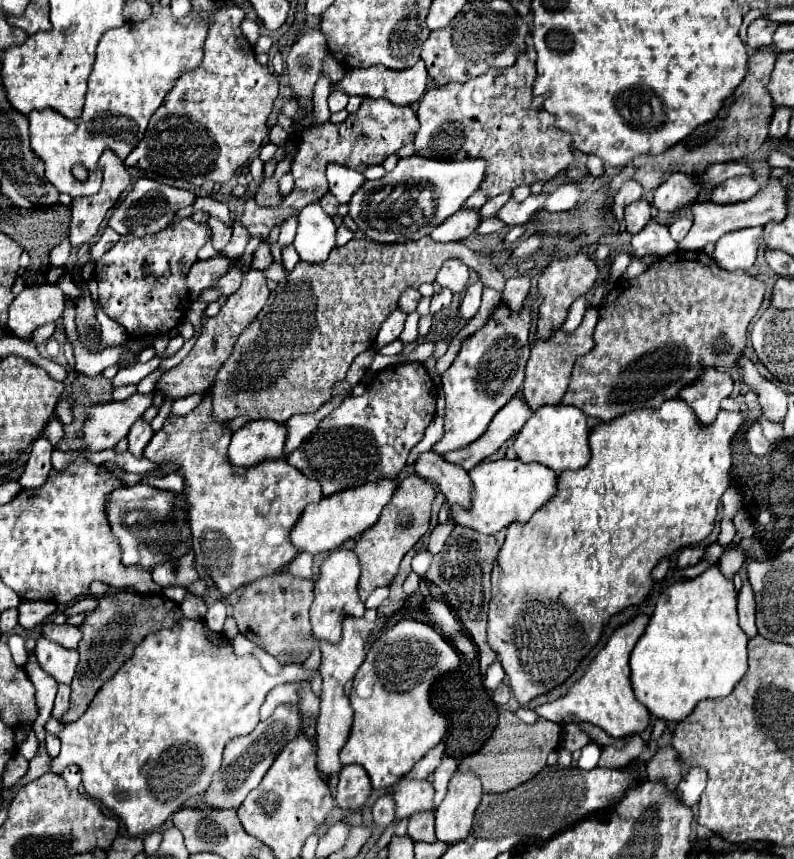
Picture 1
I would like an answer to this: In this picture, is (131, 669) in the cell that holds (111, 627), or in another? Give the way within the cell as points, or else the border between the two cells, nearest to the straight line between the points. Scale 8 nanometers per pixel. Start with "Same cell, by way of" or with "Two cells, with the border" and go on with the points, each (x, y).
Two cells, with the border (90, 705), (94, 696), (101, 690), (104, 682), (112, 678), (120, 669), (120, 666), (130, 659), (134, 648), (146, 636), (162, 628), (172, 627)

